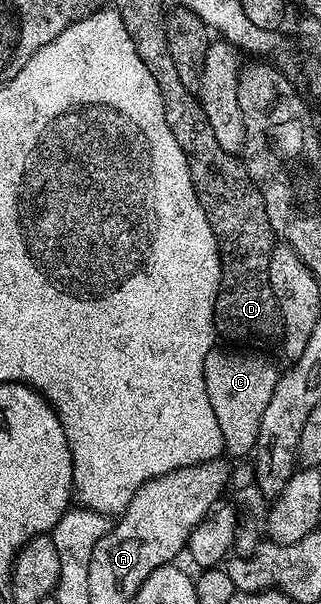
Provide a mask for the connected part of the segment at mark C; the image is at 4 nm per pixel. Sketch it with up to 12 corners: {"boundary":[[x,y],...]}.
{"boundary":[[210,350],[205,388],[228,456],[251,455],[280,370]]}

